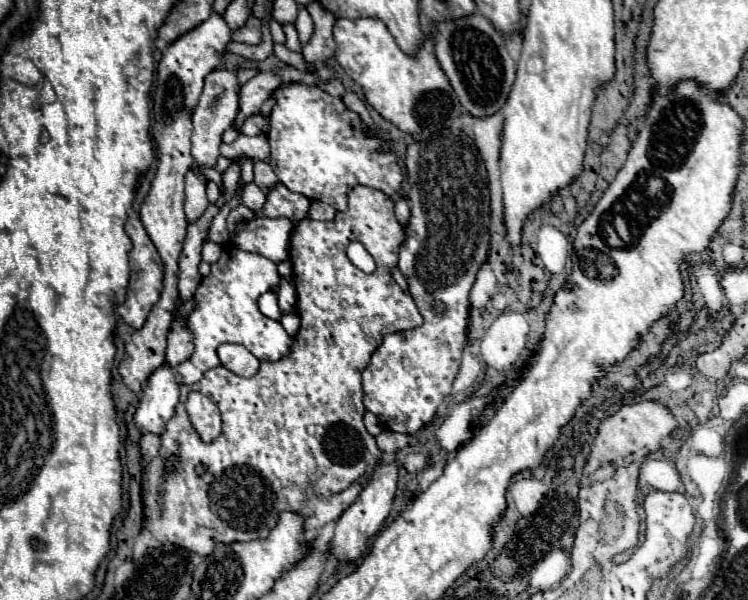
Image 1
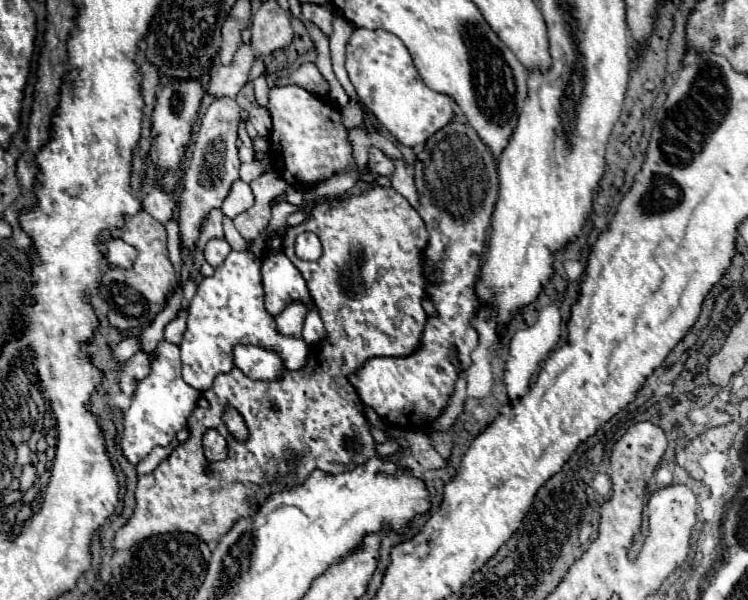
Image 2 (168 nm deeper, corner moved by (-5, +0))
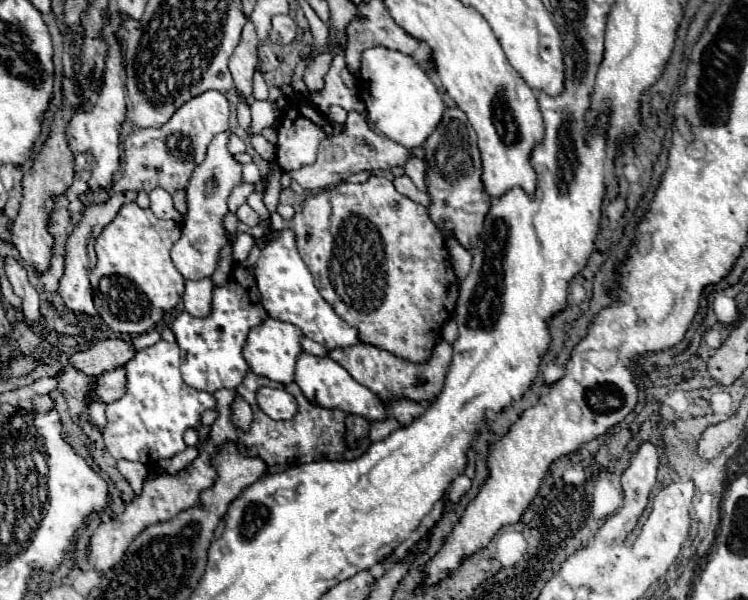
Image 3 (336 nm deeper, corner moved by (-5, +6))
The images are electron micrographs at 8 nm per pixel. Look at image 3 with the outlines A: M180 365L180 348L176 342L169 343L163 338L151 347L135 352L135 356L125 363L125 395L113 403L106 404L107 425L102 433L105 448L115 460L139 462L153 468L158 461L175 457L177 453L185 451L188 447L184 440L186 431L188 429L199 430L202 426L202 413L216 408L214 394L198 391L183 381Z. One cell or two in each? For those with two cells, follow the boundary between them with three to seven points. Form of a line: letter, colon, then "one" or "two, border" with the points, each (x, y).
A: one

